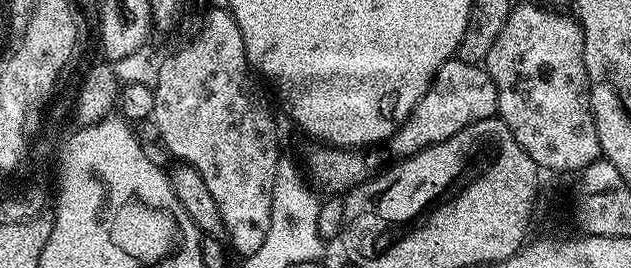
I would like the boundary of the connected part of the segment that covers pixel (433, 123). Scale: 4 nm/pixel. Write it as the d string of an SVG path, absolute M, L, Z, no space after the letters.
M458 58L448 60L440 69L426 94L420 100L411 116L404 121L399 132L392 137L390 147L397 152L397 157L413 156L424 148L434 146L438 142L446 142L446 138L454 138L466 126L474 122L491 120L497 115L496 103L498 90L490 78L490 74L479 64L467 64Z

